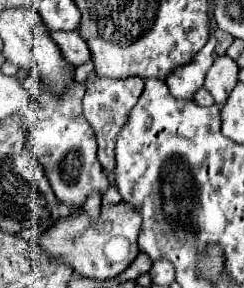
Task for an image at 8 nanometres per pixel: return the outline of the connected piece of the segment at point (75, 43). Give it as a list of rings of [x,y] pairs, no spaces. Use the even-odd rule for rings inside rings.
[[[57,31],[57,33],[51,33],[51,37],[53,37],[53,41],[57,43],[57,47],[61,49],[63,57],[65,57],[71,65],[79,67],[79,65],[85,65],[85,63],[91,61],[91,51],[89,51],[87,43],[79,37],[77,31],[71,31],[71,33],[61,33],[61,31]]]

